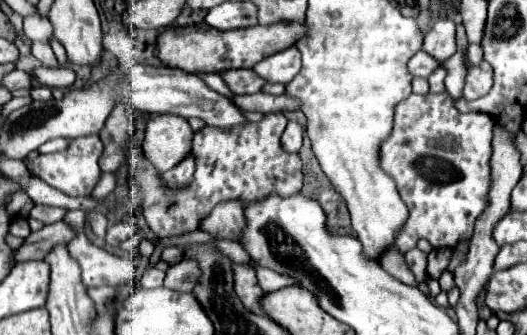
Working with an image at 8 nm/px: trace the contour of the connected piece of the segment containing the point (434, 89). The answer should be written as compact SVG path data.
M440 65L430 77L428 77L428 83L430 83L430 93L444 93L446 87L444 87L444 79L446 79L446 69Z

